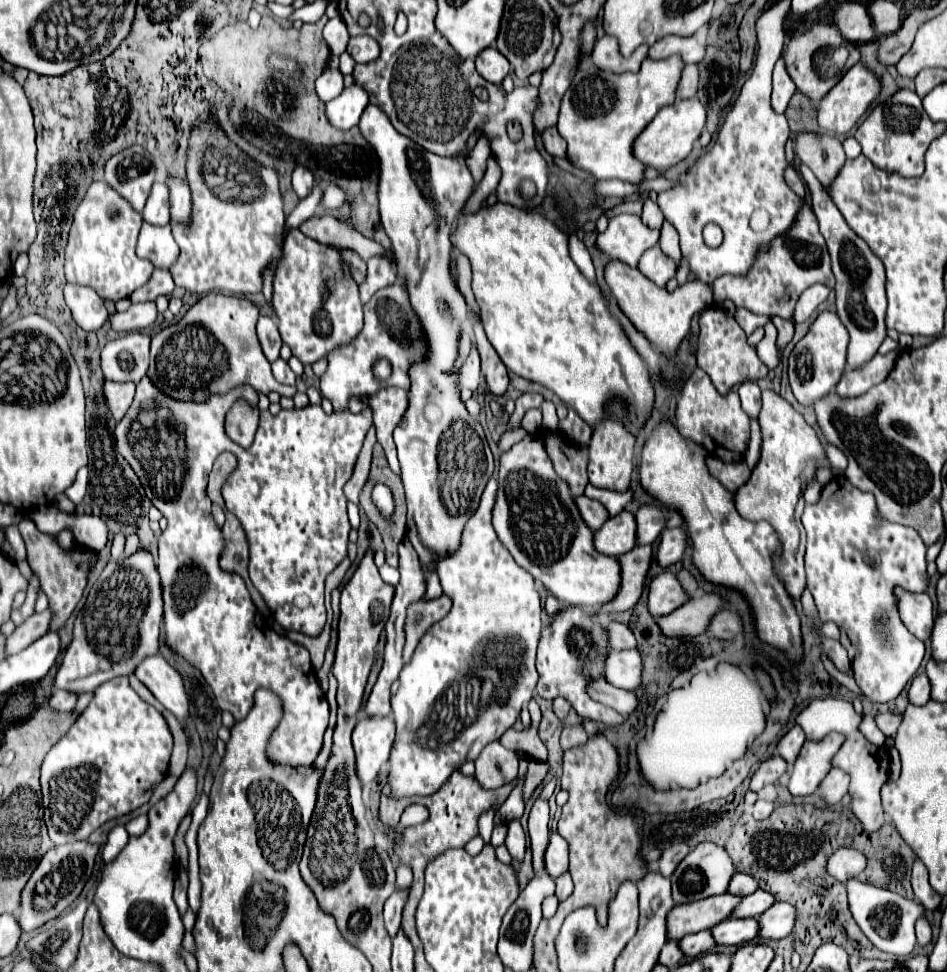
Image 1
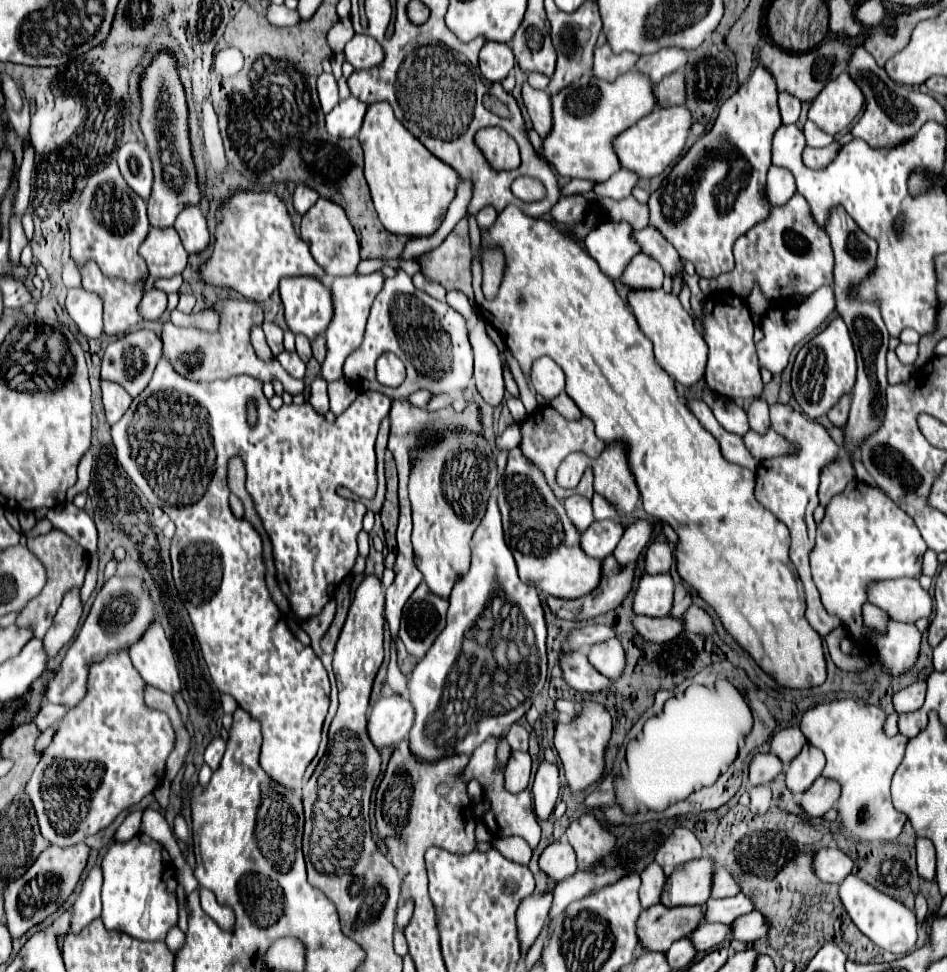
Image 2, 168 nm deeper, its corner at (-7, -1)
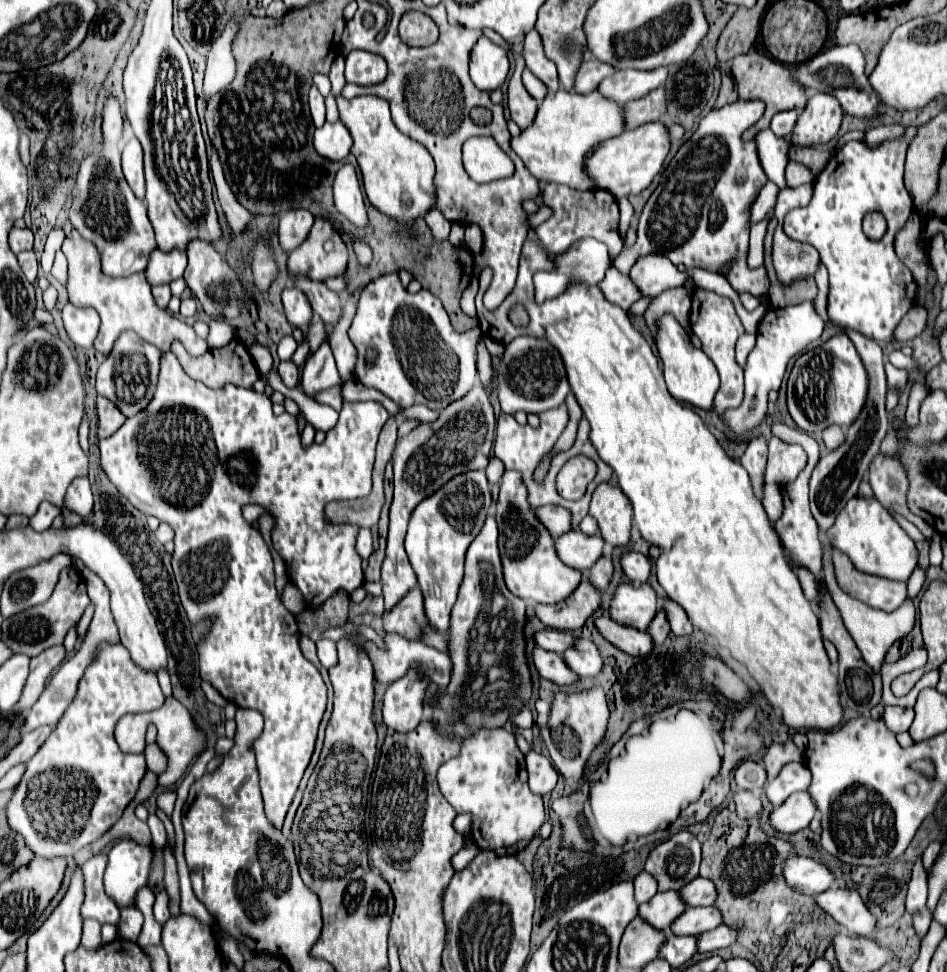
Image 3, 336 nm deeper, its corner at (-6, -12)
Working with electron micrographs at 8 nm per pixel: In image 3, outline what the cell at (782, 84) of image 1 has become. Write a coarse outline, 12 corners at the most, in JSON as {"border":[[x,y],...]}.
{"border":[[781,112],[771,120],[775,136],[787,138],[797,122],[797,112]]}

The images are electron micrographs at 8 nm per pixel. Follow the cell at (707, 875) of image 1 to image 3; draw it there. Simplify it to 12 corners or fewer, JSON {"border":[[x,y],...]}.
{"border":[[659,892],[639,904],[639,918],[667,930],[685,910],[679,892]]}

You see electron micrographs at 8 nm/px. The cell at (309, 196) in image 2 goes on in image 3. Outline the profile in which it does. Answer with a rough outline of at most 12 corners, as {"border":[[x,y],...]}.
{"border":[[289,210],[279,220],[279,246],[289,254],[303,244],[313,214]]}

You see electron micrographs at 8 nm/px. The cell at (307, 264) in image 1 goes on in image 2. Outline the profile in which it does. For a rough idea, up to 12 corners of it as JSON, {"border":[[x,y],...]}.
{"border":[[316,277],[280,281],[284,317],[310,341],[332,321],[332,291]]}

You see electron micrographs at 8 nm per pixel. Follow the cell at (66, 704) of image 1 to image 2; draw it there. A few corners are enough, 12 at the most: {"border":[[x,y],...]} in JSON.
{"border":[[44,703],[36,715],[40,731],[60,723],[68,707]]}

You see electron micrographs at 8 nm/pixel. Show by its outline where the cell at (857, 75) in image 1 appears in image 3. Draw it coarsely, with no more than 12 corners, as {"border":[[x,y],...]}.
{"border":[[831,94],[809,98],[793,146],[829,142],[843,120]]}

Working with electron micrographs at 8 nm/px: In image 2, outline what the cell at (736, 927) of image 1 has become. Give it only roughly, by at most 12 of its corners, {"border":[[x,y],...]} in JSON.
{"border":[[704,923],[690,937],[708,951],[732,939],[732,925]]}

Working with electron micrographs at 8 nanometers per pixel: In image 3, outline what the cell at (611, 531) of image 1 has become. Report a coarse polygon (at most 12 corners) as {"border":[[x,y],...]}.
{"border":[[569,530],[555,538],[563,564],[587,570],[605,542]]}

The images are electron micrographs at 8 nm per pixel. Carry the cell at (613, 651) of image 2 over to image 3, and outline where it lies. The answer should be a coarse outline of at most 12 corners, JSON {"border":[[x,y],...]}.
{"border":[[577,638],[563,660],[579,676],[595,676],[603,668],[597,646]]}

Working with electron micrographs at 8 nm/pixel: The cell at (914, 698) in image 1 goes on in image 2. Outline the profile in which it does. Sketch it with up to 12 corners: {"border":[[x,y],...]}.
{"border":[[926,681],[894,695],[896,713],[920,709],[924,703]]}

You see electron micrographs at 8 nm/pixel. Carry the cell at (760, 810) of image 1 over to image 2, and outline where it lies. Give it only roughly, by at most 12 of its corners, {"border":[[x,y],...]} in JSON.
{"border":[[768,785],[752,787],[750,809],[760,815],[766,813],[772,801]]}

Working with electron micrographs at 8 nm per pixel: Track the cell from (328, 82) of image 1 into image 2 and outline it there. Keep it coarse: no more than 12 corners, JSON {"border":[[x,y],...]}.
{"border":[[332,73],[318,79],[318,97],[324,113],[330,113],[340,97]]}

